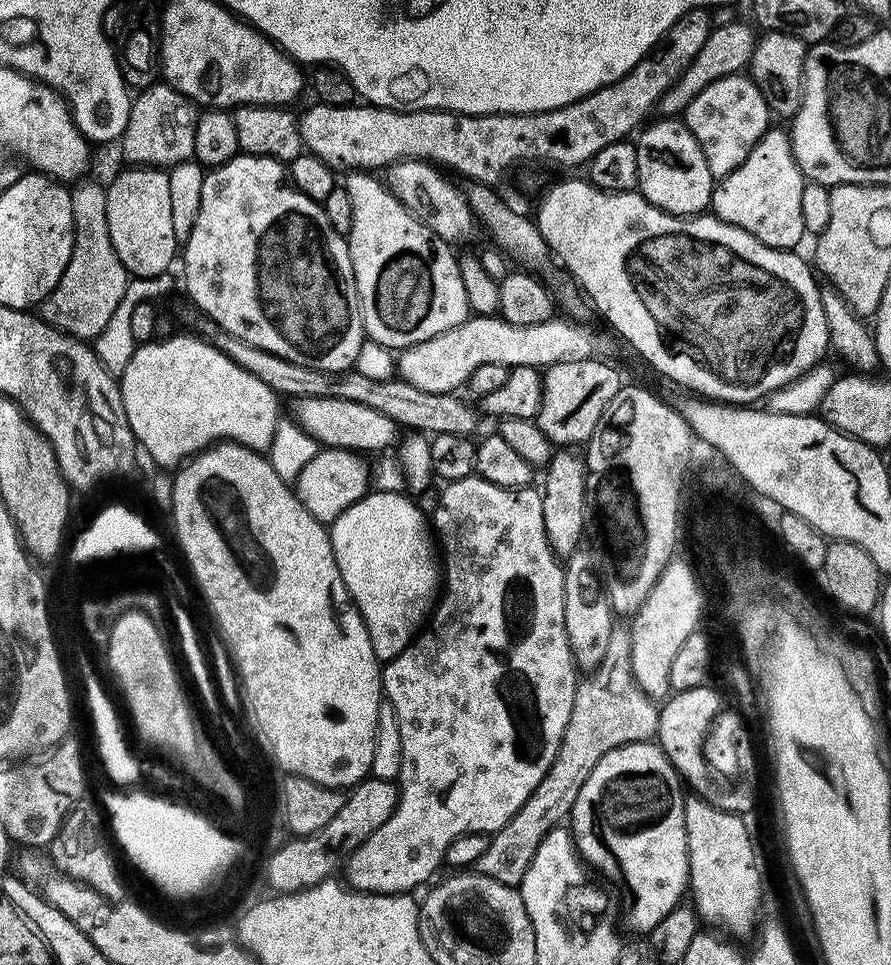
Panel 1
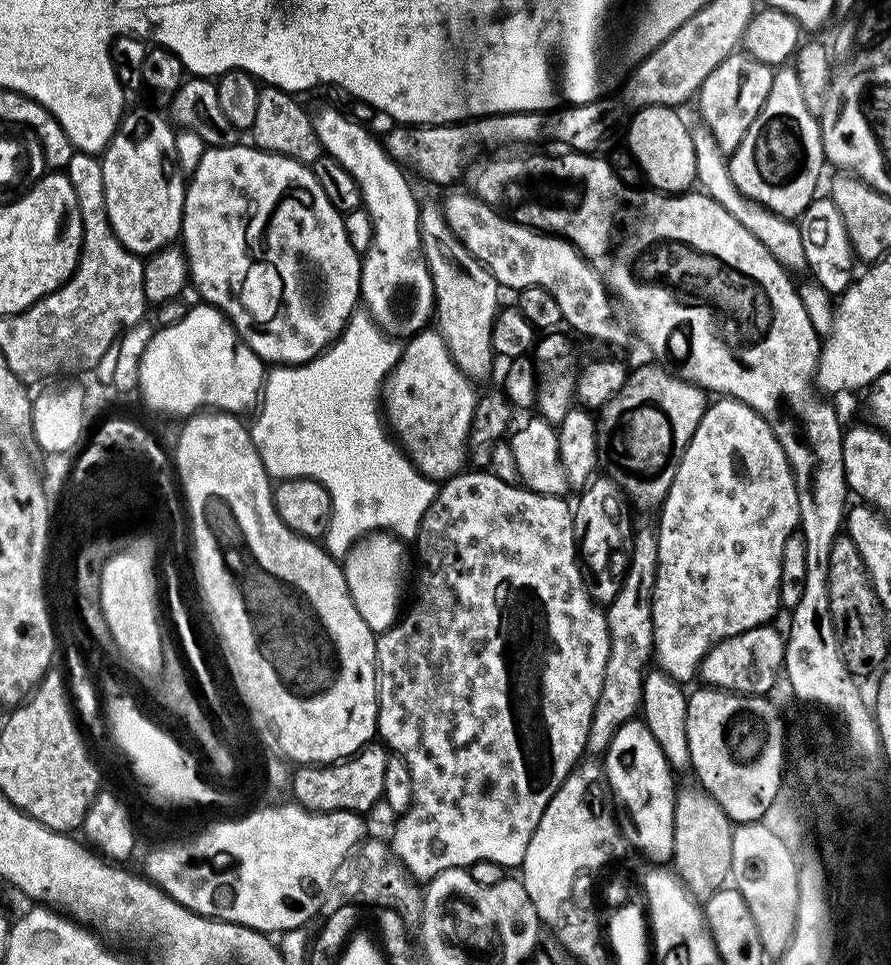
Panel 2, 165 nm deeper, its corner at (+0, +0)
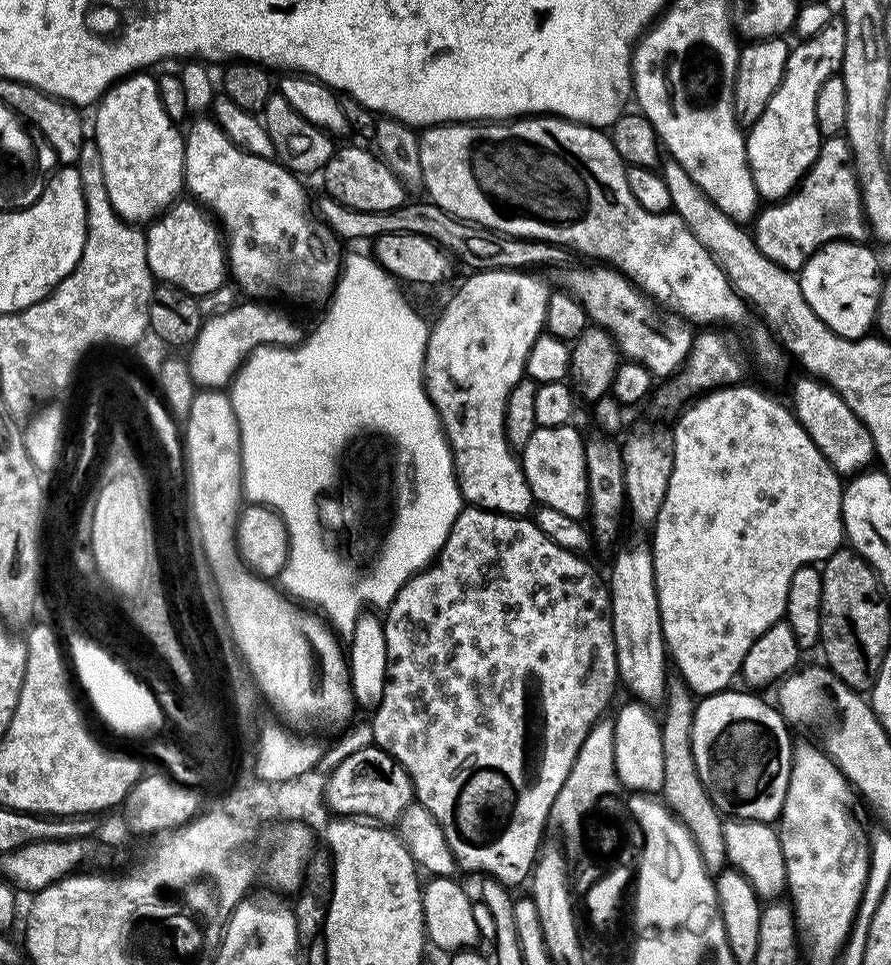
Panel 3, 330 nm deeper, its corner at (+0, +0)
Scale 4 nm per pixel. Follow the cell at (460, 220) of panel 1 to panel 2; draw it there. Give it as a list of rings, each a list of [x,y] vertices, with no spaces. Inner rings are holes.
[[[471,191],[456,192],[453,196],[443,197],[442,207],[444,217],[454,230],[454,234],[490,270],[492,277],[499,282],[501,289],[519,290],[521,288],[541,288],[550,294],[554,294],[554,302],[558,302],[558,310],[562,310],[562,321],[569,324],[576,332],[584,336],[590,336],[594,340],[602,340],[606,344],[624,344],[630,336],[630,317],[618,303],[615,296],[608,291],[604,279],[593,268],[592,263],[586,259],[571,242],[562,236],[541,232],[535,228],[529,228],[527,224],[520,224],[516,220],[501,214],[497,209],[491,208],[482,202]]]

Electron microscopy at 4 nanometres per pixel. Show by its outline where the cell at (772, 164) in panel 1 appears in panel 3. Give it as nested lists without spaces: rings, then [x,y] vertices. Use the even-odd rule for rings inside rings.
[[[831,22],[825,25],[816,36],[801,39],[799,42],[801,44],[797,48],[795,45],[789,51],[788,61],[784,67],[784,77],[780,80],[778,88],[774,90],[770,102],[766,102],[766,110],[762,110],[762,114],[746,132],[746,154],[754,178],[754,186],[760,191],[761,197],[768,202],[783,200],[803,180],[810,166],[818,158],[822,135],[819,122],[816,120],[815,103],[818,102],[819,88],[829,77],[840,71],[842,54],[846,46],[843,23]]]

